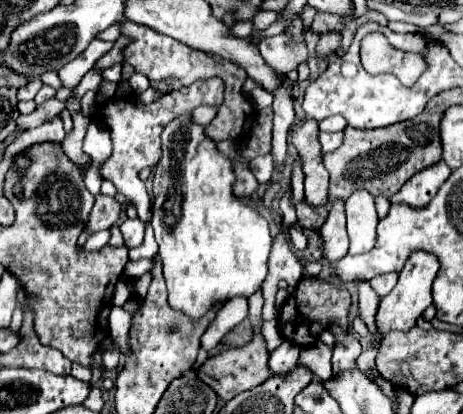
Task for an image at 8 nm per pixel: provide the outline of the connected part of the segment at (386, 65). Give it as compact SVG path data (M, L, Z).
M372 32L362 40L360 58L363 67L370 74L395 74L403 86L413 86L427 70L423 54L393 50L387 38L380 32Z

